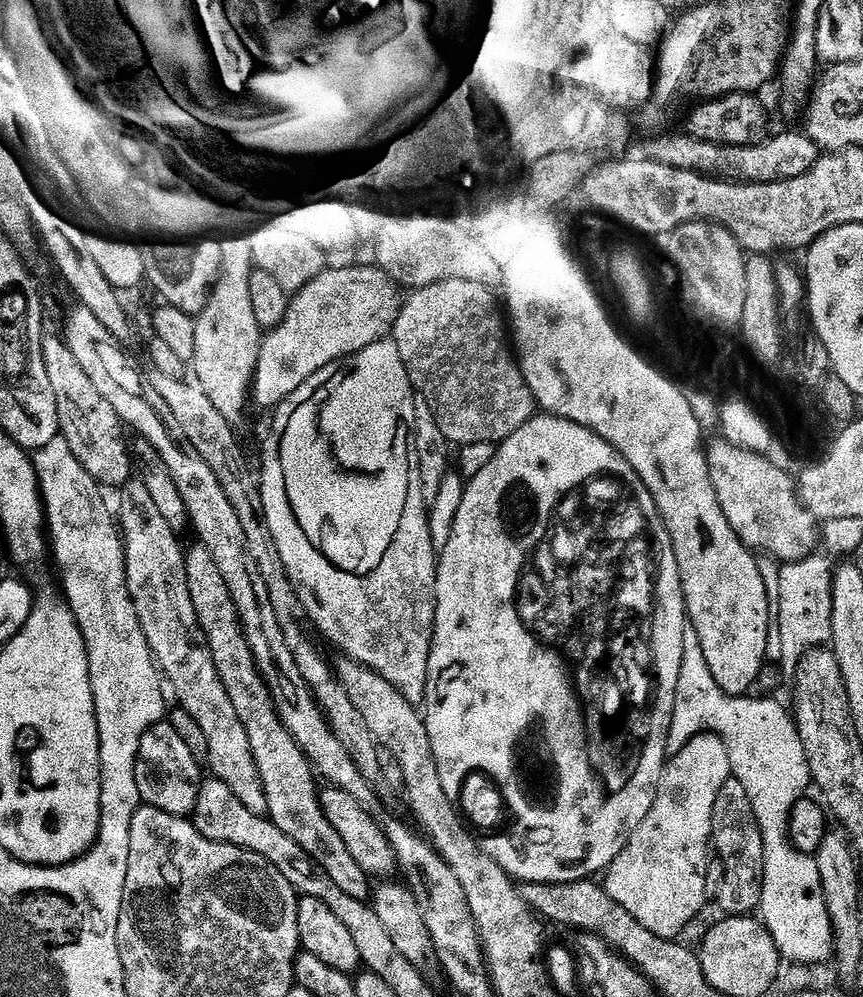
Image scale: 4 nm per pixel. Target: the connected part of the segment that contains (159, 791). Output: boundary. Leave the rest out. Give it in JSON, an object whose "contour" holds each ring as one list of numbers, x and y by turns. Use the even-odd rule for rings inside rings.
{"contour":[[159,722,142,734,136,759,138,794,149,808,157,808,171,816,188,818,195,813,200,793,200,764,191,746,180,737,179,730,168,723]]}

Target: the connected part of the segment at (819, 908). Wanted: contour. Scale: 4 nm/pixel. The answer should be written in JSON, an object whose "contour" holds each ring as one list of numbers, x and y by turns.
{"contour":[[804,854,799,859,800,868,765,867,758,912,785,961,820,964,823,960,831,961,834,956,832,916,828,913,815,855]]}

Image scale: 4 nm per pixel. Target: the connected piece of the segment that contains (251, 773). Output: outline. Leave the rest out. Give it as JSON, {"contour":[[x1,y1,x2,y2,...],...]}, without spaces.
{"contour":[[133,478,129,484,123,485,120,496,120,516,118,512,118,527,122,533,122,539,124,541,124,574,126,576,126,586,128,587,128,593,132,599,132,605,138,616,138,622,142,626,142,630,146,634,146,642,150,646,153,657,158,665,159,671,162,673,163,679,176,691,176,696,180,699,182,707,188,711,188,716,194,723,200,727,200,732,204,735,204,744,208,747,208,764,212,767,211,775,222,781,228,789,234,794,234,798,238,798,238,802,242,802,242,806,246,806,246,810,250,810,256,816,268,816,266,792,263,790,262,778,259,777,258,766,255,765,254,754,251,753,250,738,247,737,246,730,242,726,242,722,239,721,238,713,234,710,234,703,230,700,230,696,226,692,226,686,222,686,222,678,218,678,218,670,214,666,214,658,210,654,208,645,204,643,204,631,200,629,200,623,198,622,198,614,194,610,194,602,190,602,190,586,186,586,186,568,184,566,184,557,186,555,185,549,180,549,180,540,176,537,176,532,172,529,170,521,164,517,164,512,160,509,158,501,152,497,152,492,146,485,140,481,140,478]]}

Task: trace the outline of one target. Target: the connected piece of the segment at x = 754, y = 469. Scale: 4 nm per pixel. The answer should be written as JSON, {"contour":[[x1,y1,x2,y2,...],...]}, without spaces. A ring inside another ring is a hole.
{"contour":[[719,436,713,437,708,450,710,469,715,479,711,483,718,496,726,520,730,522,735,534,748,548,764,548,781,563,800,562,816,552,821,541,822,528,815,514,799,500,797,481,782,468,776,466,762,455,746,448,736,446]]}

